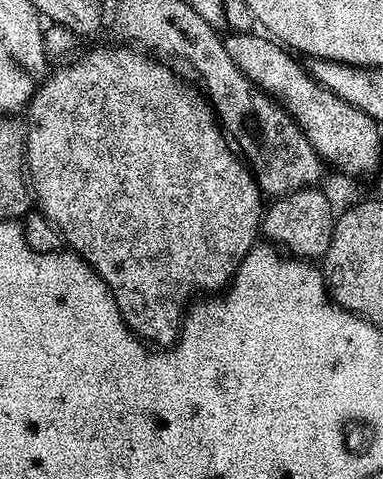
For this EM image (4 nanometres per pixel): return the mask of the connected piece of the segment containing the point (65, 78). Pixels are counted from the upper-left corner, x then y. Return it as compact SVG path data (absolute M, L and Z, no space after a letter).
M101 45L98 49L87 50L85 54L82 52L68 63L58 64L54 68L57 70L54 73L52 70L38 85L27 106L29 119L27 118L26 128L25 167L32 196L40 212L61 232L64 244L105 280L126 327L150 346L172 347L176 345L177 335L181 332L186 306L193 299L189 297L195 296L197 292L201 292L201 295L213 295L224 290L236 275L241 260L258 244L263 194L253 180L248 164L231 148L208 100L196 88L193 90L191 86L184 85L169 70L172 68L166 62L133 47L121 48L125 49Z

